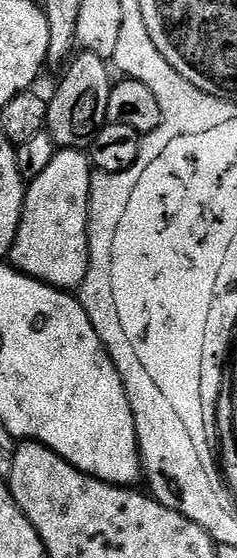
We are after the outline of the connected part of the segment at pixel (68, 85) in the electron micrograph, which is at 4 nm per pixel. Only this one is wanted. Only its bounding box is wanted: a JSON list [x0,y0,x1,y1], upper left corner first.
[46,50,113,148]

